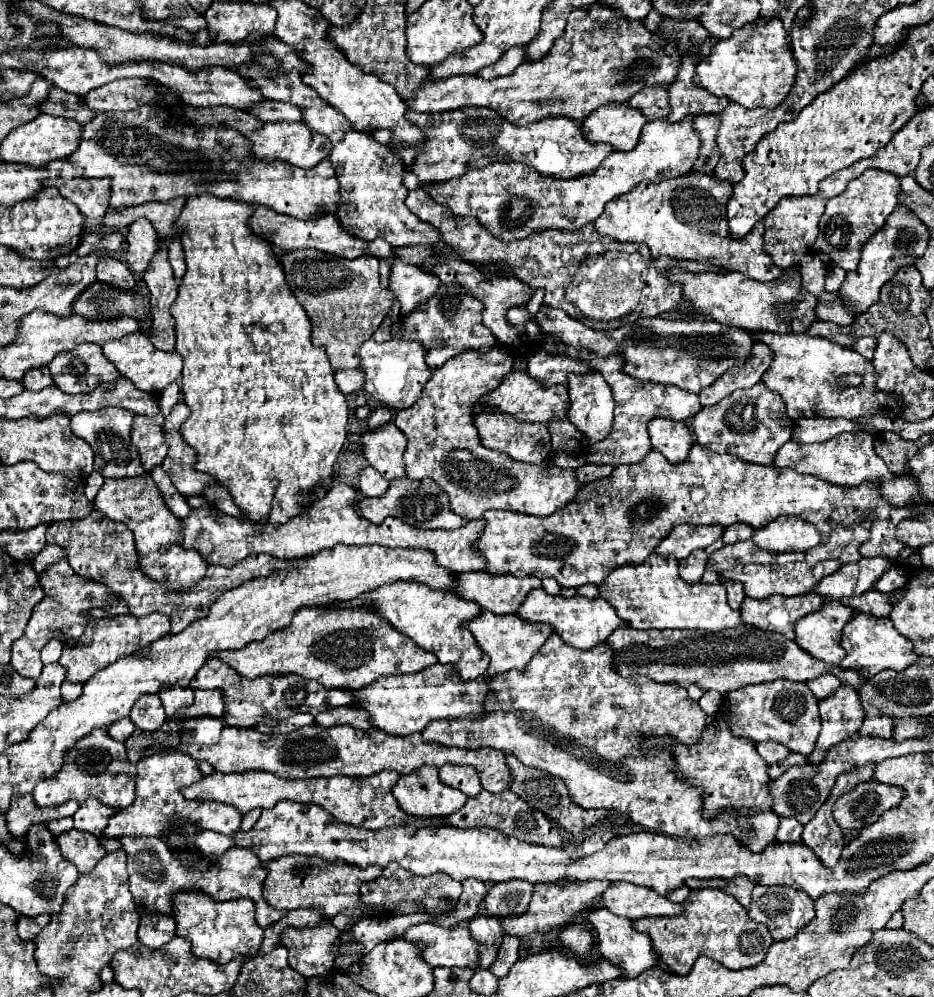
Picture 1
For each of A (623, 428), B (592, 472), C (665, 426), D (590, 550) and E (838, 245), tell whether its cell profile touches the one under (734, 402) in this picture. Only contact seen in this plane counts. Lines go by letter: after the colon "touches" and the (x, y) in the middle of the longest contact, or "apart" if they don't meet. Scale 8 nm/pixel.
A: touches (695, 414)
B: apart
C: touches (691, 431)
D: touches (730, 454)
E: apart

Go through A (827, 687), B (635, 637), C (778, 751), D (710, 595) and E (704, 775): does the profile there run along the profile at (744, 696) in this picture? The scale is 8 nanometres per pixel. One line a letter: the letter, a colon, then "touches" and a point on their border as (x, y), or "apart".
A: touches (812, 692)
B: touches (766, 682)
C: touches (775, 741)
D: apart
E: touches (733, 733)

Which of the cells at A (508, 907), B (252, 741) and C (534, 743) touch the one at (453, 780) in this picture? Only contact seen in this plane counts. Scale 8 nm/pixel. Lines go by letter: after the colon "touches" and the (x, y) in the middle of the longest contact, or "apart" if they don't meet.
A: apart
B: touches (467, 765)
C: apart

